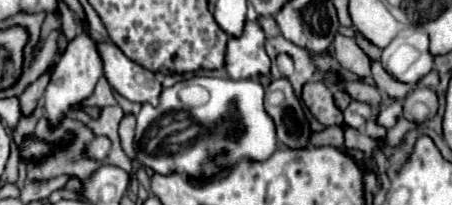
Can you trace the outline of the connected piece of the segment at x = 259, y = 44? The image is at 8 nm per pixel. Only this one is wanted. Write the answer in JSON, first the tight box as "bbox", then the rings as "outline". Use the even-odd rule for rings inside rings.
{"bbox":[225,21,269,79],"outline":[[[247,21],[243,35],[227,41],[225,71],[231,79],[251,79],[269,75],[269,65],[263,29],[255,21]]]}

